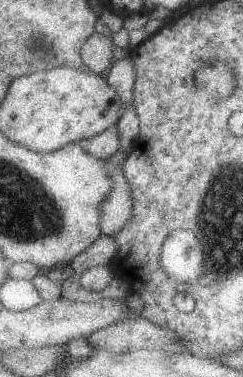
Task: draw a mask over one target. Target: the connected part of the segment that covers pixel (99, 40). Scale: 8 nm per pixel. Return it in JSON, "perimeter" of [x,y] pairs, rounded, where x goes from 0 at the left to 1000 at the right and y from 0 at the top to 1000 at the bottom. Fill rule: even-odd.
{"perimeter":[[[387,82],[342,114],[325,133],[346,180],[387,196],[428,202],[449,186],[461,154],[457,98]]]}

